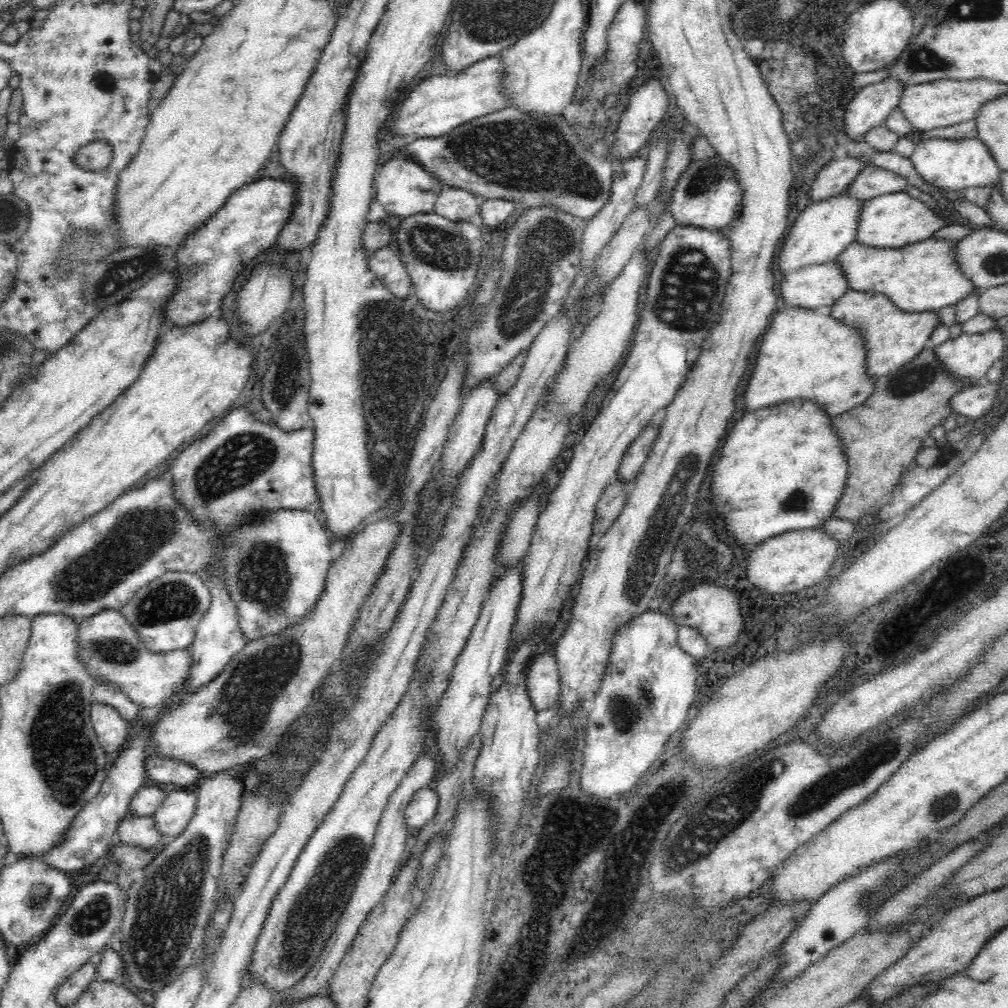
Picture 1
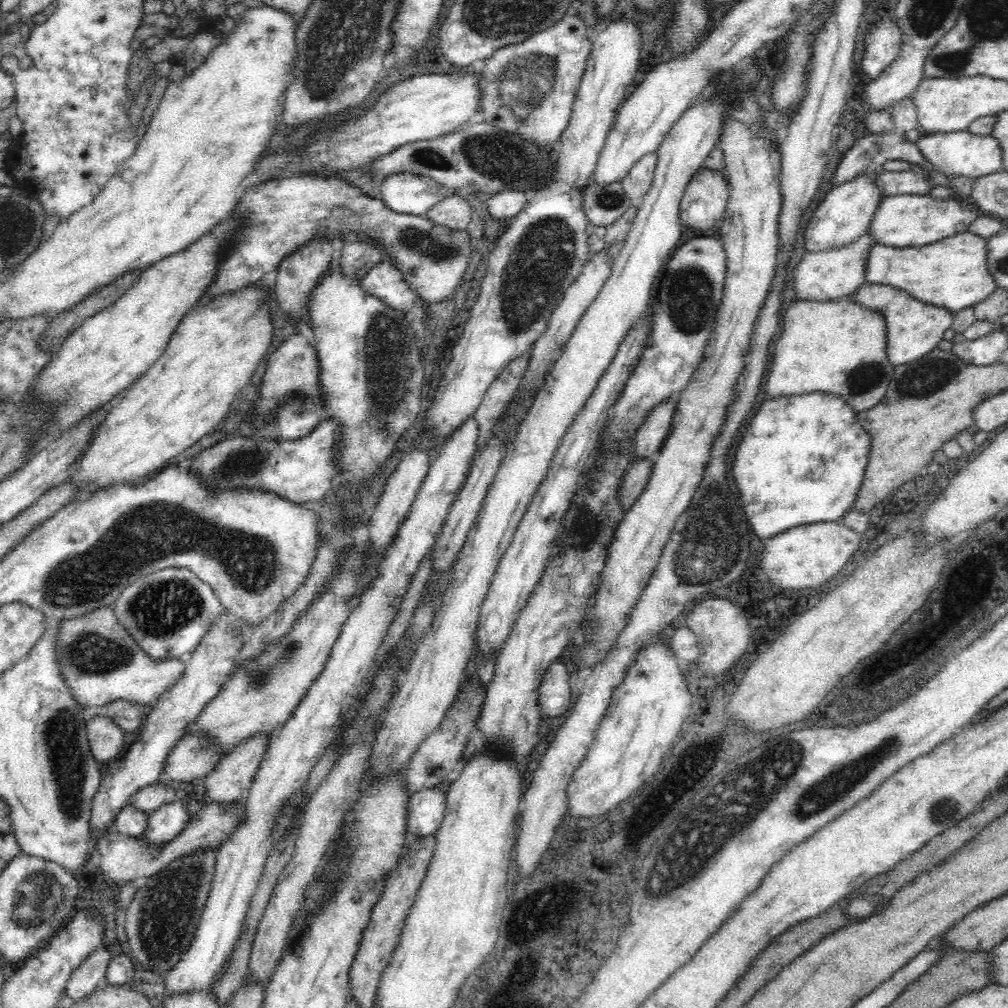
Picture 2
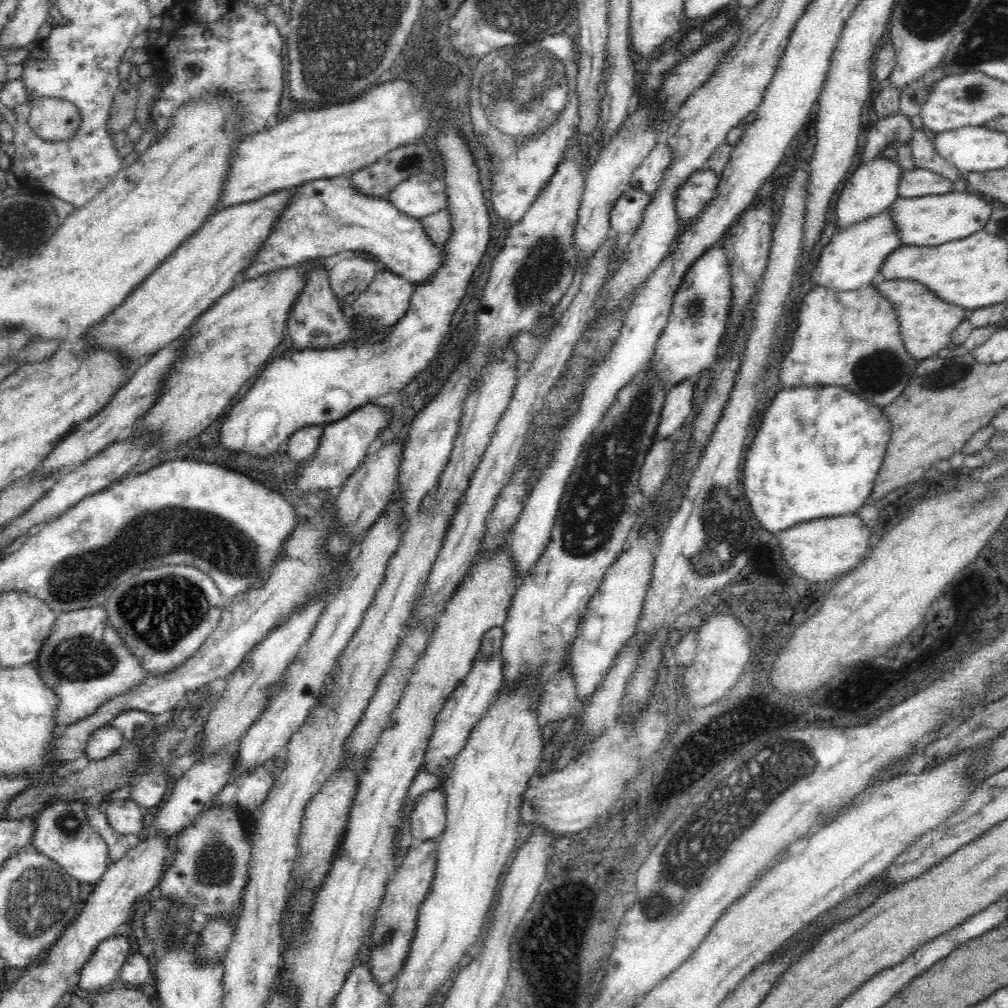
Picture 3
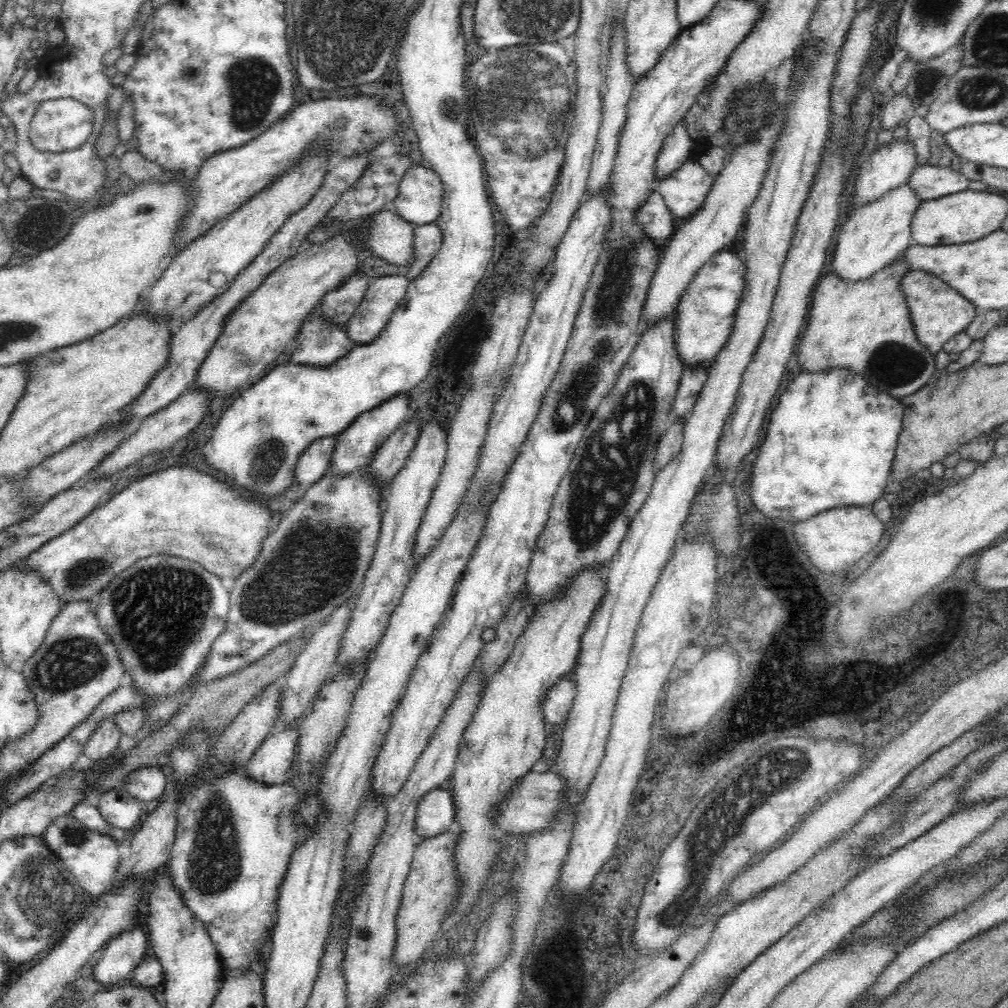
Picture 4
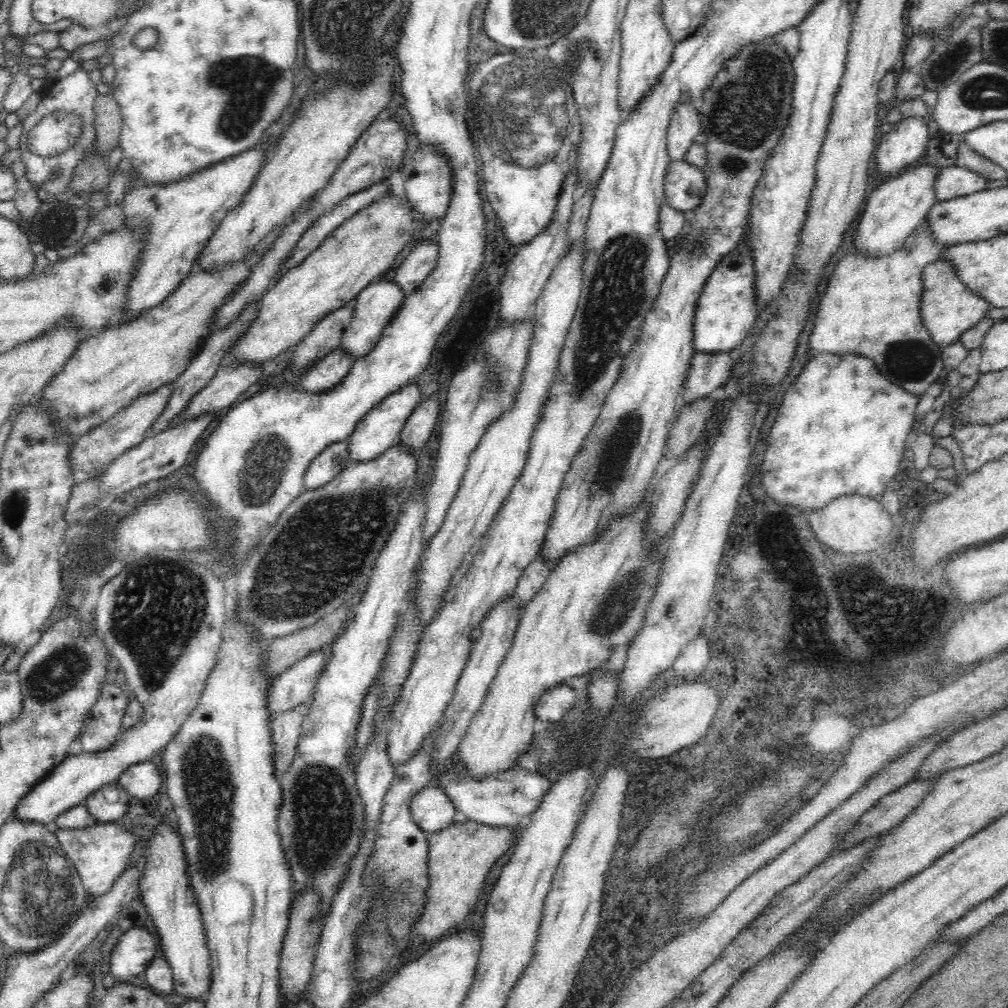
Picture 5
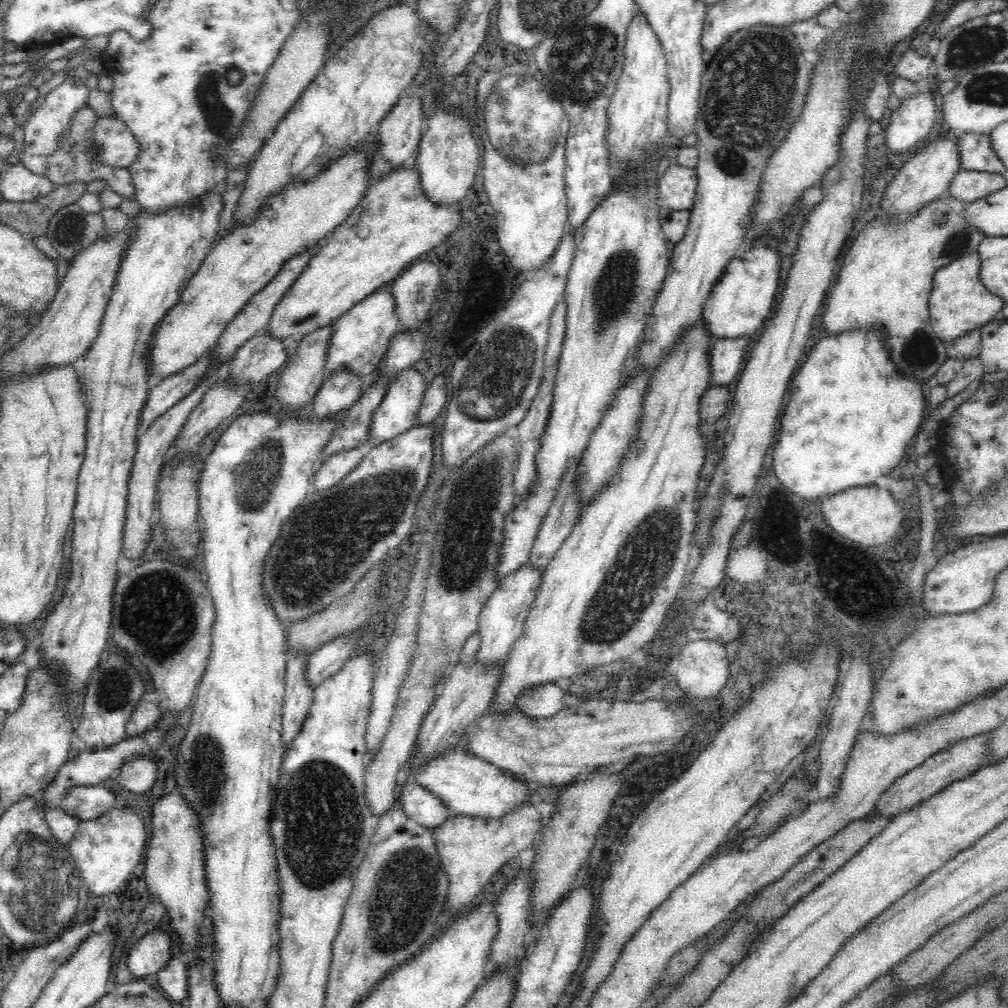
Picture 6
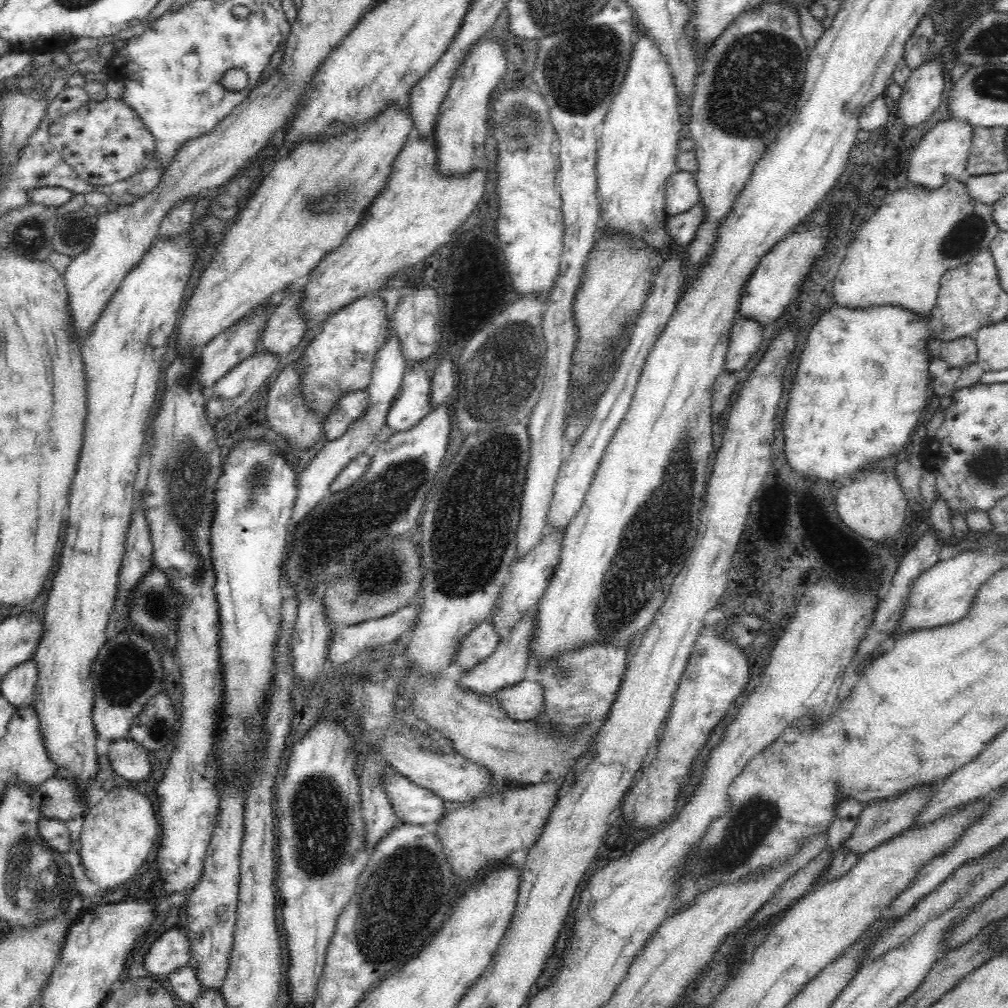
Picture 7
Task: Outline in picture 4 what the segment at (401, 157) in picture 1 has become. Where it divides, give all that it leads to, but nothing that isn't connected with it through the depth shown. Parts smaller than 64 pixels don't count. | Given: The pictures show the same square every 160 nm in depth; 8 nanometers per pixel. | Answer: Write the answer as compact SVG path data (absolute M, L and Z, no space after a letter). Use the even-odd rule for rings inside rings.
M412 164L402 177L393 204L397 213L413 225L435 222L440 214L443 184L430 166Z

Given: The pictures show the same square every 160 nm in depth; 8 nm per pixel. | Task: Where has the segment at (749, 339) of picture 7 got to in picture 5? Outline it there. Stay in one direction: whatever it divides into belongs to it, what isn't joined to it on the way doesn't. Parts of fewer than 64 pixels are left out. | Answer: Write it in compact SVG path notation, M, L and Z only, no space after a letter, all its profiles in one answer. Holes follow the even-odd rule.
M728 351L719 353L695 353L687 370L684 388L684 405L708 396L712 390L722 387L732 375L732 359Z

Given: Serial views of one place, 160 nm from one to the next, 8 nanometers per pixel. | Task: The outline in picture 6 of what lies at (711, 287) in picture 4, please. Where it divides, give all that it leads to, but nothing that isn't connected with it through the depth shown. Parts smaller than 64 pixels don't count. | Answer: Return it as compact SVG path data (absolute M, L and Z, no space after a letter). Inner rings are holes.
M758 245L730 260L728 268L714 284L702 309L701 321L715 340L746 338L755 334L772 312L774 296L780 281L780 254L776 250Z

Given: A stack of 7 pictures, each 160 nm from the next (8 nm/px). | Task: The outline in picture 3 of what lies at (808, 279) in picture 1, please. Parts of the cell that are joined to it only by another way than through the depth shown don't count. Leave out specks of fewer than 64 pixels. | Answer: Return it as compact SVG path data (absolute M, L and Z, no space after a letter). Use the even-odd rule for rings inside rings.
M886 209L883 213L853 224L847 229L835 231L830 241L822 247L818 262L812 270L811 282L815 288L822 286L839 292L858 290L862 286L871 284L872 280L879 276L883 261L900 245L898 231Z

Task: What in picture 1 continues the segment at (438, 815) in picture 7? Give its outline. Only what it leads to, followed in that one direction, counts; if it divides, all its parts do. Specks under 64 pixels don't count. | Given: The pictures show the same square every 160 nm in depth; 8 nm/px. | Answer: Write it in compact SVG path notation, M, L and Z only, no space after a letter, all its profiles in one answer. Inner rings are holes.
M432 785L418 788L405 811L405 823L409 829L420 829L436 815L439 806L437 792Z

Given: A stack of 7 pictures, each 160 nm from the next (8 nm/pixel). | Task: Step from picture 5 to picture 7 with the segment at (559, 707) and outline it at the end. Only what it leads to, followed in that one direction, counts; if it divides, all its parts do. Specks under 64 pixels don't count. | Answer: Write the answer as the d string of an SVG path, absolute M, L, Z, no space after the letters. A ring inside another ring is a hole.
M522 679L496 694L500 706L512 720L530 721L545 709L545 689L540 682Z

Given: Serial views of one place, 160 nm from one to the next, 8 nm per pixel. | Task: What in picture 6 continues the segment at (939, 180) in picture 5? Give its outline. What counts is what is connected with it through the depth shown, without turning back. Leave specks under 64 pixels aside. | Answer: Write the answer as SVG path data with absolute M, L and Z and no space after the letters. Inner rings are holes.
M961 168L948 184L945 194L968 203L1004 187L1006 187L1004 175Z

